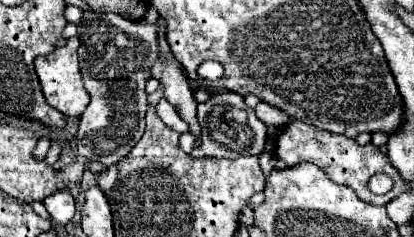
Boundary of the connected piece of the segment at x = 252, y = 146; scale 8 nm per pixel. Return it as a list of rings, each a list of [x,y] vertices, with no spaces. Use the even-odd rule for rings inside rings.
[[[229,90],[215,92],[207,102],[199,104],[197,118],[201,124],[201,140],[203,140],[197,152],[203,152],[203,156],[241,158],[241,156],[259,156],[265,150],[267,126],[255,116],[255,110],[251,110],[245,104],[243,96],[235,92]]]

